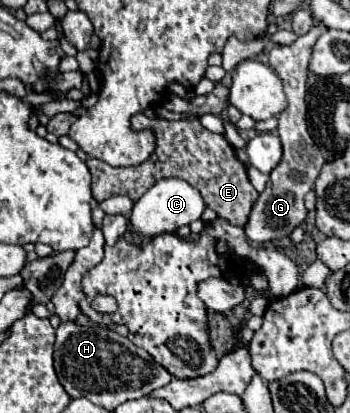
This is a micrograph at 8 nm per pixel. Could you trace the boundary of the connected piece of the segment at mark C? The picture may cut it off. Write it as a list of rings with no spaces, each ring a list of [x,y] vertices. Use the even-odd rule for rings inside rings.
[[[160,179],[156,181],[132,207],[132,215],[130,215],[130,223],[132,229],[136,233],[148,235],[148,237],[156,237],[162,233],[176,233],[178,227],[182,225],[190,225],[192,221],[200,219],[202,211],[206,209],[202,195],[196,187],[192,187],[190,183],[182,181],[182,179]]]

